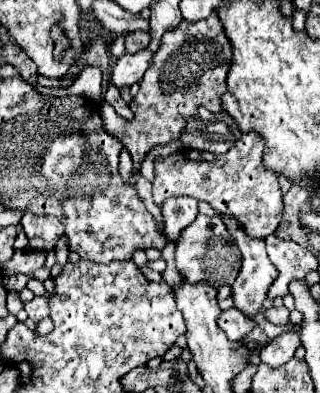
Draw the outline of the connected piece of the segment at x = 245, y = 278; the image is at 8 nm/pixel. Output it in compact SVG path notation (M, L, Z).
M219 215L223 219L223 223L227 225L227 231L231 233L231 237L235 239L237 247L241 249L241 255L243 255L243 267L235 279L235 283L231 285L233 289L233 301L235 301L235 307L245 313L247 317L253 317L255 313L261 311L261 305L267 297L267 289L269 285L277 279L277 269L275 265L269 261L267 257L267 251L265 251L265 239L255 239L251 235L247 235L247 231L243 231L243 227L239 227L239 223L235 223L235 219L227 219L225 215Z

